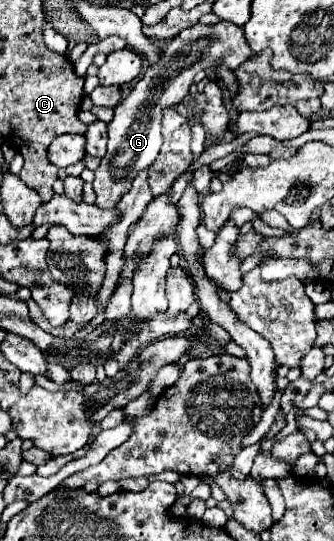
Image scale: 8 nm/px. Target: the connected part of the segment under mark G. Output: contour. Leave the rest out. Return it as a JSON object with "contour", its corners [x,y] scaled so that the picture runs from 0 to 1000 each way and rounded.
{"contour":[[[656,37],[650,44],[578,44],[542,55],[488,92],[488,107],[452,122],[386,177],[344,196],[344,214],[326,226],[320,285],[284,314],[284,377],[296,384],[344,384],[344,373],[356,373],[356,366],[392,348],[398,329],[470,292],[482,274],[482,203],[488,196],[530,196],[542,189],[596,129],[632,122],[680,122],[686,129],[704,129],[751,104],[757,96],[740,85],[728,52],[698,41]]]}

